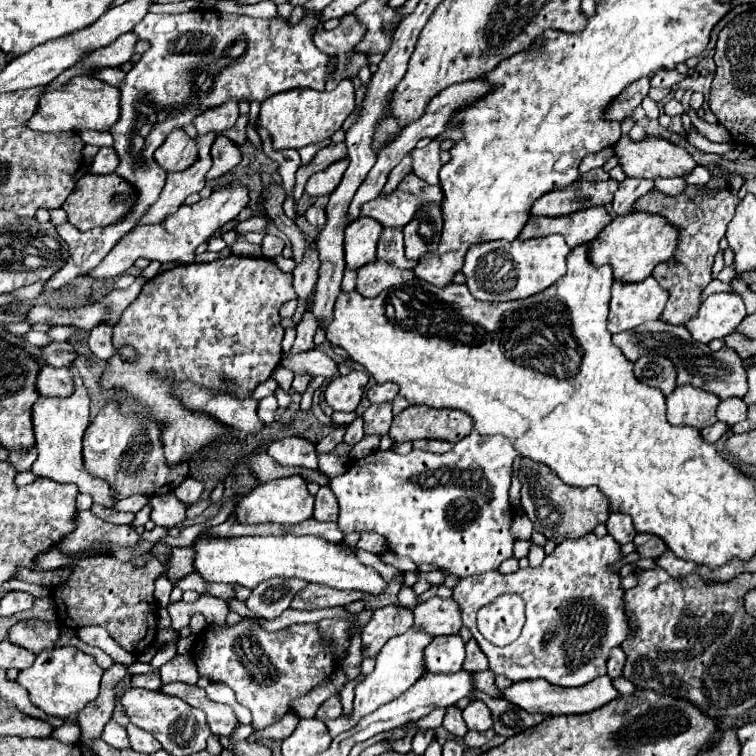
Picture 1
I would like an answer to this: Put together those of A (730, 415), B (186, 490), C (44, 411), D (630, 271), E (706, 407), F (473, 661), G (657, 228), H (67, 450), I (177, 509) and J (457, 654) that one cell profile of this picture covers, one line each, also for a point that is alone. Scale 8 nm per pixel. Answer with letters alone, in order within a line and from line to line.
A
B
C H
D G
E
F
I
J

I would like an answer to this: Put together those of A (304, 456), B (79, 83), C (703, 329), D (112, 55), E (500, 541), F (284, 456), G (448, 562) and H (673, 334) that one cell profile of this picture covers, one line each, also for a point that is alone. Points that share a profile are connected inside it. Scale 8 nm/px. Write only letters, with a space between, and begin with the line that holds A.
A F
B
C
D
E G
H

